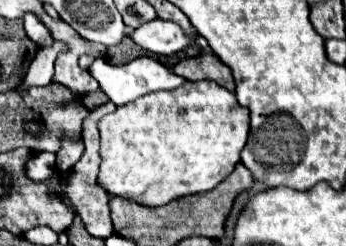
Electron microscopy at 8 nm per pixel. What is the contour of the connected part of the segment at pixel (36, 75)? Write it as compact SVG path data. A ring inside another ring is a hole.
M53 43L49 47L43 47L39 49L39 53L35 55L27 75L25 75L25 81L19 89L25 89L25 87L33 87L33 85L49 85L53 81L53 63L55 63L55 57L67 47L63 47L61 43Z

